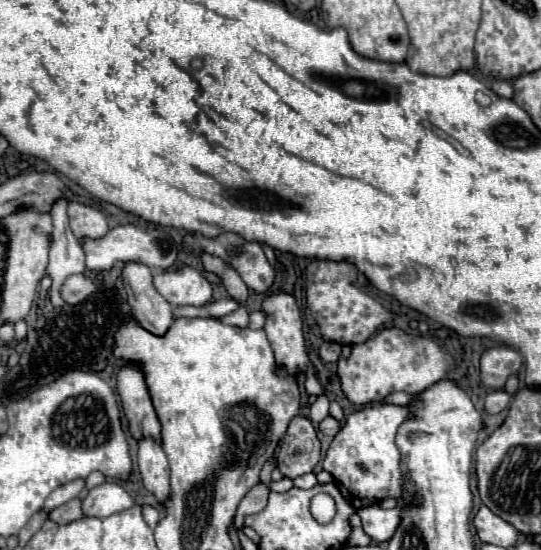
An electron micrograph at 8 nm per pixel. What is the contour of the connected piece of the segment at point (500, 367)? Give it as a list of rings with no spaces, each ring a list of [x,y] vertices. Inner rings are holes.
[[[507,345],[487,349],[481,355],[481,381],[489,389],[503,389],[507,377],[517,373],[521,365],[521,355]]]

